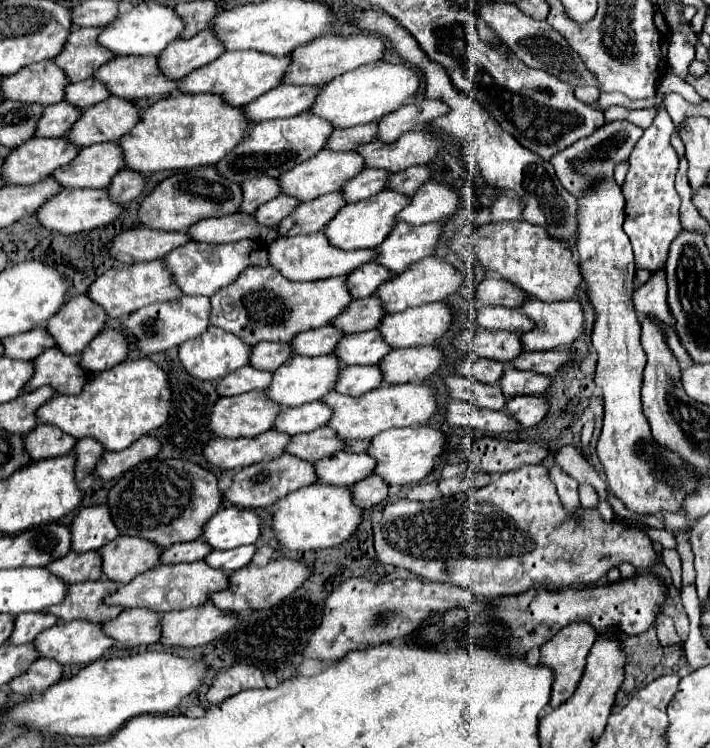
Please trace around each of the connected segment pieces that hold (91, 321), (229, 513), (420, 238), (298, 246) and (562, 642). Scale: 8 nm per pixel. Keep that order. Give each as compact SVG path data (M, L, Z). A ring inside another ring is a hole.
M80 295L66 301L64 307L48 319L46 331L54 339L56 349L66 355L76 355L104 327L104 321L104 309L100 313L96 303L92 303L86 295Z
M222 507L202 527L202 541L212 549L234 549L250 545L260 535L260 517L250 509Z
M396 223L392 233L374 249L376 255L372 261L386 267L392 275L398 275L412 263L434 253L440 227L440 223L428 223L418 227L412 227L408 223Z
M324 228L312 235L298 235L298 237L282 237L276 243L268 245L268 265L282 273L282 277L290 281L318 281L338 275L348 275L356 265L368 263L372 259L374 251L336 251L324 237Z
M570 623L568 627L560 629L548 643L542 645L540 663L552 667L554 675L556 675L554 687L552 687L552 697L550 697L552 707L564 703L574 693L574 689L578 687L578 683L580 683L580 679L584 675L586 659L588 659L588 653L592 649L594 641L596 641L596 629L590 623Z

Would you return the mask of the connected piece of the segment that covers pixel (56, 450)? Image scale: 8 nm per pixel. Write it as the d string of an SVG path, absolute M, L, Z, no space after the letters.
M38 423L28 435L24 435L24 449L32 461L66 455L72 451L74 443L76 439L46 423Z

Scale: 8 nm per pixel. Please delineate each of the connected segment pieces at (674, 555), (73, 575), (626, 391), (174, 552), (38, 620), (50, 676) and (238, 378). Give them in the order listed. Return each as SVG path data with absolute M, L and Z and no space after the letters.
M663 548L661 557L671 572L672 585L680 590L682 587L682 567L677 550Z
M70 551L66 557L56 559L56 563L50 563L46 569L68 585L78 581L96 581L102 577L100 555L96 551L90 551L90 553Z
M610 179L580 203L580 231L576 249L580 255L580 275L586 285L588 301L596 313L592 327L592 347L596 349L598 363L594 373L596 387L602 389L604 421L596 445L598 459L604 467L608 487L612 493L634 513L654 515L660 509L678 511L682 507L684 491L692 491L692 479L684 471L684 463L672 451L654 443L648 421L642 413L640 387L646 355L640 347L640 323L632 307L632 289L636 263L632 245L622 229L624 223L624 197L622 189Z
M200 539L196 541L188 541L188 543L178 543L172 545L168 549L164 549L160 553L160 565L178 565L178 563L192 563L192 561L200 561L204 559L204 555L208 555L212 549L204 547L204 543L200 543Z
M48 613L18 615L16 621L14 621L14 631L12 631L8 643L10 645L30 643L38 633L42 633L48 627L52 627L54 623L58 623L58 619L54 619L54 615L48 615Z
M36 659L24 675L18 675L8 683L10 691L18 695L40 695L44 689L48 689L52 683L56 683L62 677L62 665L52 659Z
M240 367L228 375L224 375L220 381L216 381L216 393L220 397L226 395L240 395L254 389L268 387L268 381L272 379L272 373L268 371L256 371L252 367Z

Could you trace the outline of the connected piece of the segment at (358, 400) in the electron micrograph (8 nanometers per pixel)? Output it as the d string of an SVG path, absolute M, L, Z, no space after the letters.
M382 385L360 397L328 393L322 403L326 403L334 413L328 421L328 427L336 431L336 437L342 441L348 439L372 439L374 435L392 429L392 427L416 427L424 425L436 413L434 389L426 385Z

